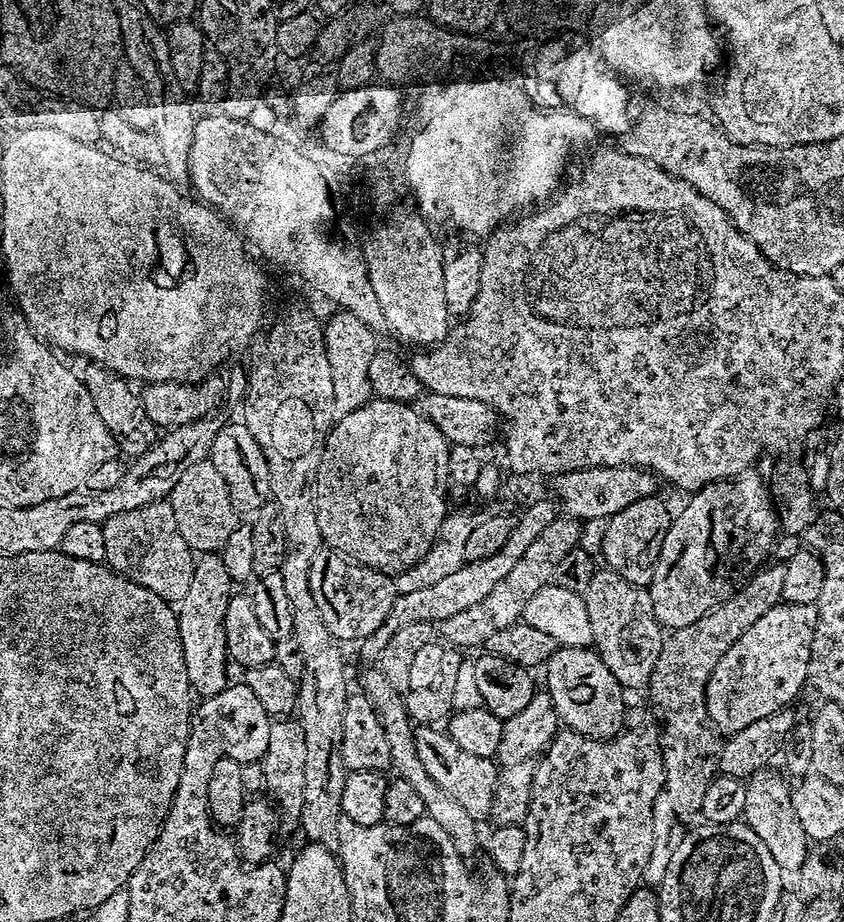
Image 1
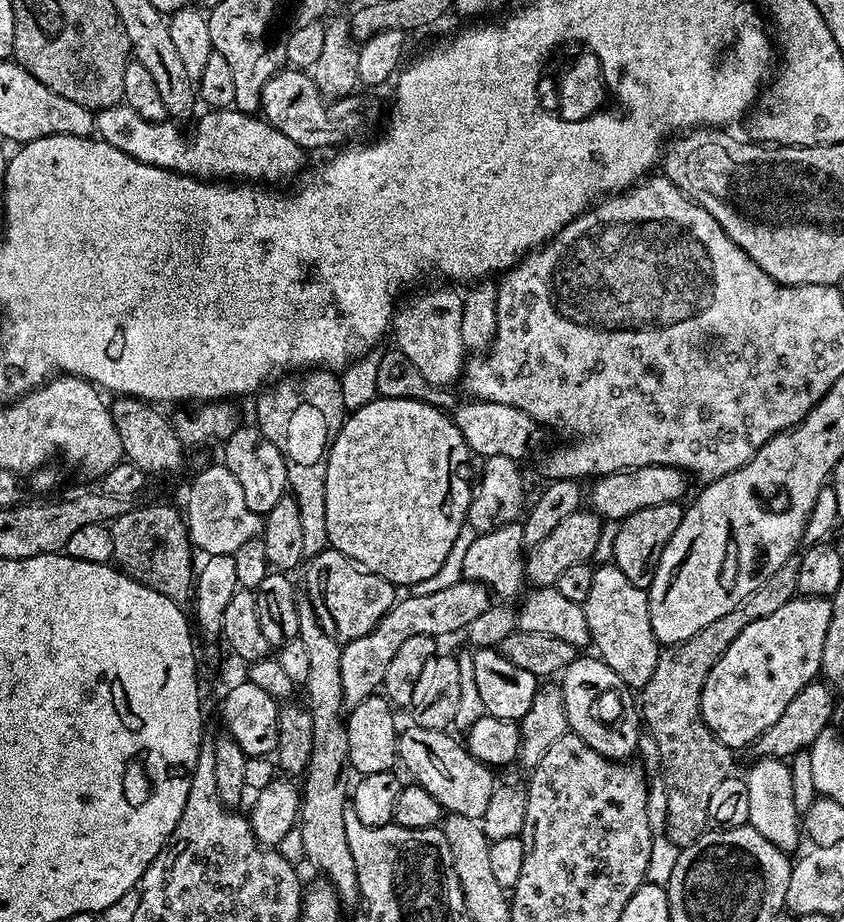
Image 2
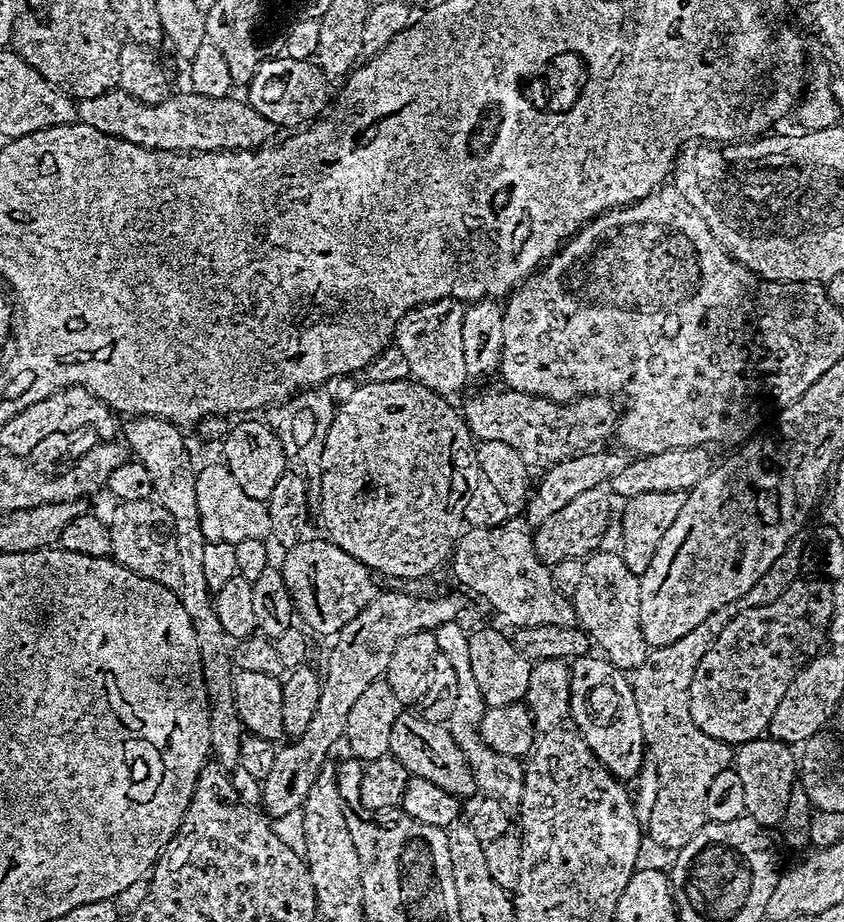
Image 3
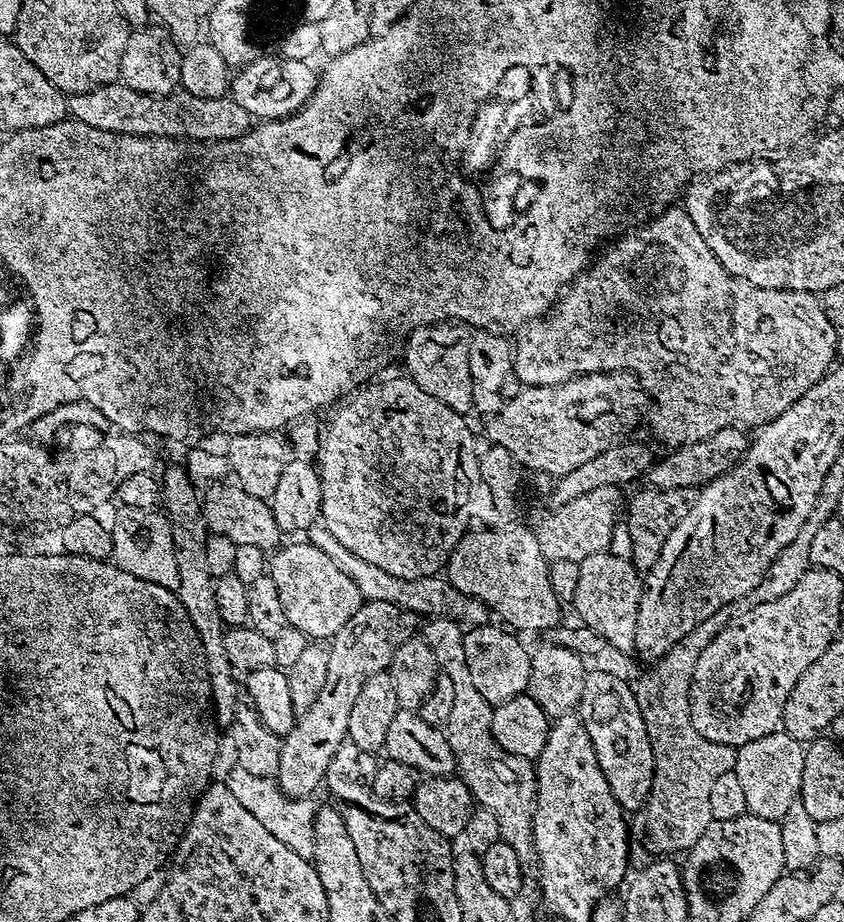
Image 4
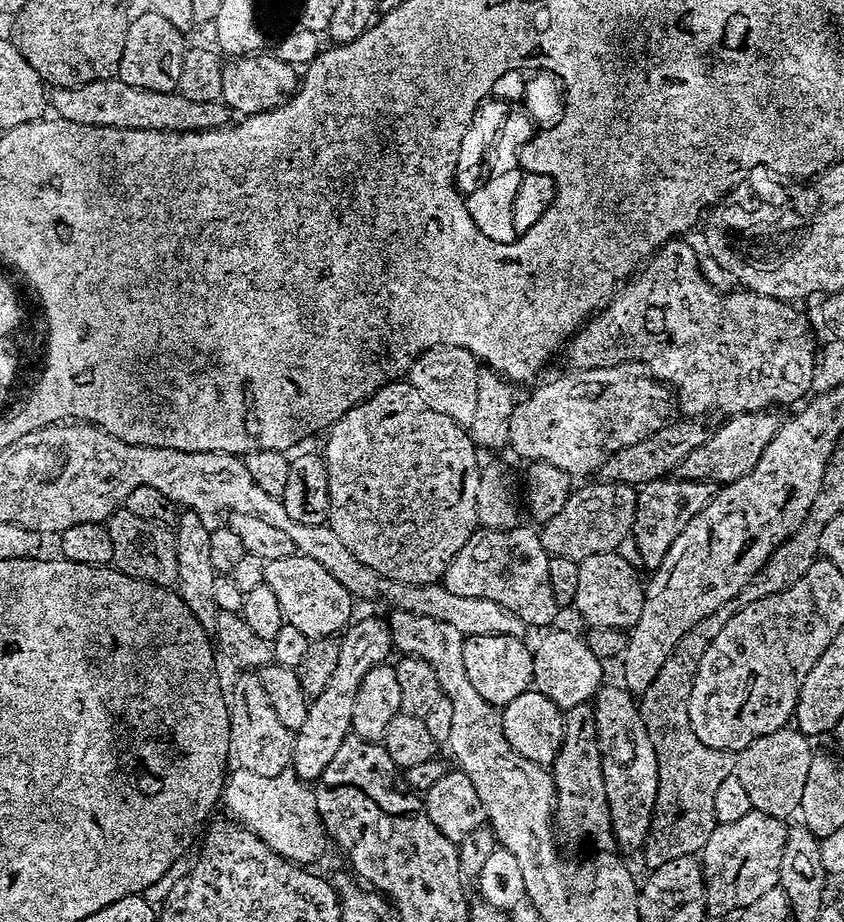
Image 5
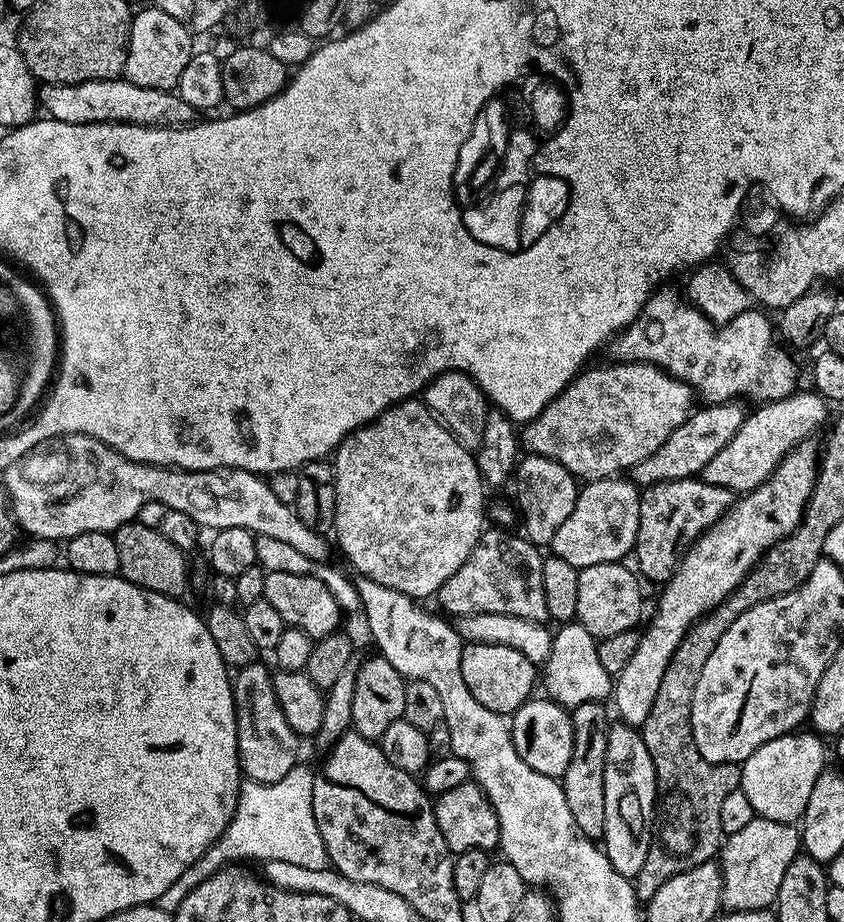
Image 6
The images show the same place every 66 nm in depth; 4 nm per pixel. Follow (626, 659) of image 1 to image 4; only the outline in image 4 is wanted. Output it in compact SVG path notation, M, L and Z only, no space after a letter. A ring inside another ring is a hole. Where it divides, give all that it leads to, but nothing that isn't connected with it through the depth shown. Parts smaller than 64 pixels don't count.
M599 552L579 561L578 590L574 607L581 616L583 627L594 630L609 649L631 653L636 647L638 610L642 591L642 576L631 560L623 560L614 553Z

